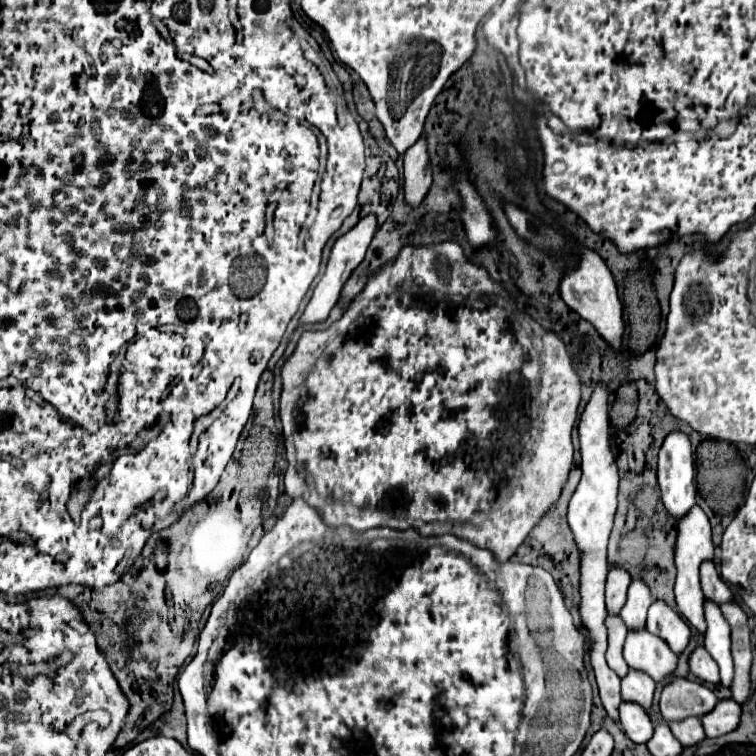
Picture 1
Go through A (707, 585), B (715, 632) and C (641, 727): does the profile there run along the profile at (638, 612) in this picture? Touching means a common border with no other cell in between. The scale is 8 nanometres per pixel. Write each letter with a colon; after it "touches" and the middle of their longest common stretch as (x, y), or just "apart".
A: apart
B: apart
C: apart

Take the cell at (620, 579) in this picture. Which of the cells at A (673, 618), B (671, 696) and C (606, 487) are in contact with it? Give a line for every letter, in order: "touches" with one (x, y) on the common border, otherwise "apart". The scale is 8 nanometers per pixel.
A: apart
B: apart
C: touches (604, 589)

